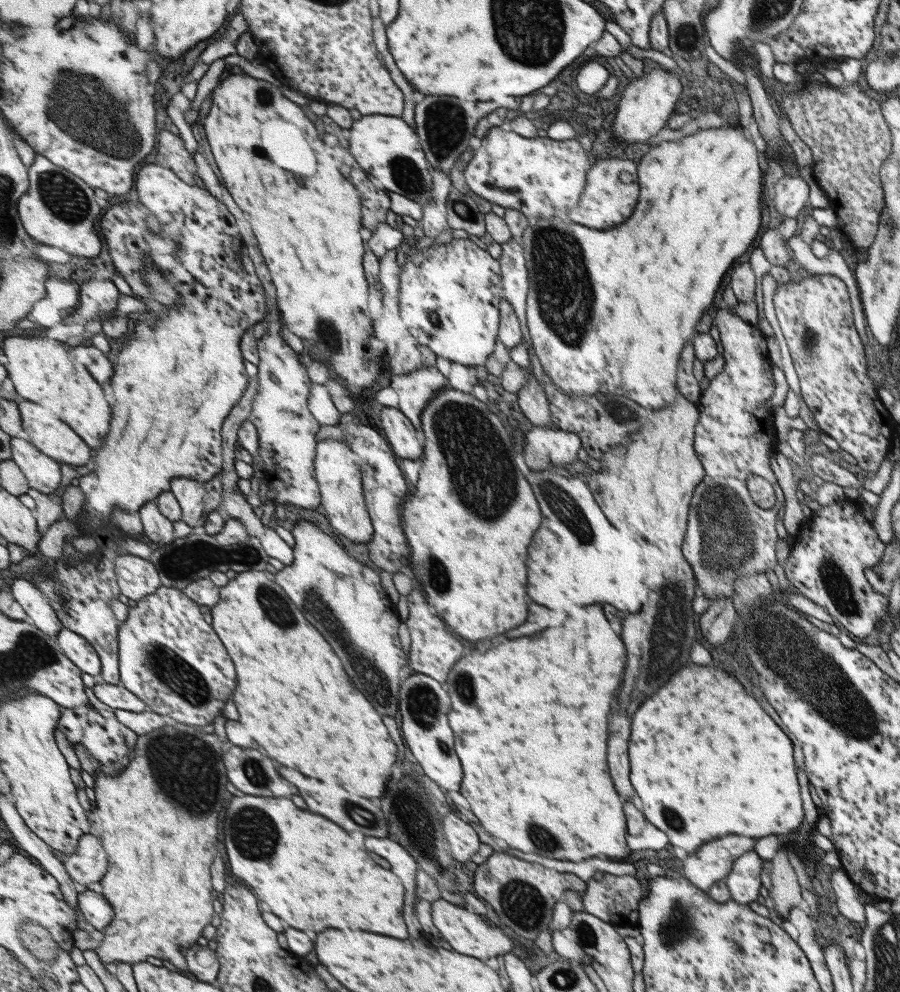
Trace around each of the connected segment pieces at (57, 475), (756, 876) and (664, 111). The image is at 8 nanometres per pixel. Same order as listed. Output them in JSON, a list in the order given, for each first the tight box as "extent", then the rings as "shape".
[{"extent":[13,435,64,494],"shape":[[[26,435],[13,437],[14,459],[29,478],[31,488],[54,494],[64,480],[62,463],[43,453]]]},{"extent":[724,852,763,905],"shape":[[[746,852],[734,862],[732,872],[724,880],[730,889],[732,900],[748,905],[758,898],[763,886],[760,879],[762,869],[763,860],[756,852]]]},{"extent":[612,64,682,144],"shape":[[[646,64],[643,76],[641,78],[636,76],[625,86],[616,109],[613,109],[616,115],[612,126],[613,141],[643,144],[656,138],[658,132],[666,126],[668,118],[672,116],[674,106],[680,98],[680,92],[682,92],[682,84],[672,72],[666,72],[660,68],[654,68],[650,72]]]}]

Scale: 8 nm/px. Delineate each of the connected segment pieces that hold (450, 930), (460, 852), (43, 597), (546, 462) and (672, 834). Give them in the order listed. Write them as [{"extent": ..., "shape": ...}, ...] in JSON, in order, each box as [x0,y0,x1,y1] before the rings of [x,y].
[{"extent":[431,898,514,958],"shape":[[[441,898],[431,902],[431,915],[441,937],[460,954],[470,954],[474,958],[492,958],[508,954],[514,948],[513,935],[462,905]]]},{"extent":[442,811,481,865],"shape":[[[454,811],[444,814],[442,825],[458,865],[470,861],[479,852],[481,841],[478,834],[470,824],[458,818]]]},{"extent":[13,579,66,637],"shape":[[[18,579],[13,584],[13,593],[38,628],[53,637],[58,637],[65,629],[66,626],[52,606],[51,599],[35,582]]]},{"extent":[524,426,580,470],"shape":[[[534,426],[526,434],[524,460],[531,470],[551,470],[552,466],[570,464],[576,460],[580,439],[575,432],[555,426]]]},{"extent":[630,666,804,854],"shape":[[[710,666],[682,668],[650,696],[634,714],[630,758],[634,758],[634,788],[642,800],[644,816],[667,835],[670,848],[678,846],[687,854],[728,834],[750,838],[788,834],[804,818],[790,738],[754,698],[746,696],[742,684],[722,670]]]}]

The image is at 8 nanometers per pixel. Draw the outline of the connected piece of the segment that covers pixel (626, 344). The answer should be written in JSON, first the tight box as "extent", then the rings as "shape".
{"extent":[520,126,764,411],"shape":[[[714,126],[712,130],[702,130],[696,136],[682,138],[680,142],[670,142],[672,138],[676,138],[676,136],[669,135],[650,146],[650,151],[637,164],[641,185],[640,201],[637,203],[633,217],[623,222],[624,226],[615,226],[612,230],[594,230],[594,228],[570,221],[562,222],[562,234],[560,234],[558,218],[550,220],[550,218],[527,217],[529,223],[526,230],[523,230],[524,234],[520,238],[520,244],[529,270],[529,291],[526,301],[528,340],[531,343],[531,349],[535,352],[537,366],[541,367],[541,370],[564,394],[583,396],[583,394],[610,392],[625,396],[649,411],[660,410],[674,404],[678,395],[676,368],[678,368],[680,352],[690,342],[692,334],[696,332],[696,324],[702,318],[702,314],[704,312],[710,314],[710,306],[714,302],[714,296],[720,290],[720,282],[730,270],[728,266],[736,258],[740,258],[750,248],[754,238],[758,236],[760,222],[762,222],[760,220],[760,196],[762,196],[764,170],[760,168],[760,152],[744,136],[742,128]]]}

